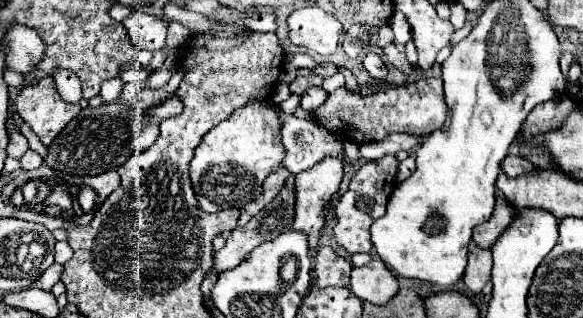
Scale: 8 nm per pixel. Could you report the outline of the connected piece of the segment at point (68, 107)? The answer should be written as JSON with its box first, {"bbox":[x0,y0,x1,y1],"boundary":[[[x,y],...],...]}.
{"bbox":[16,77,80,147],"boundary":[[[52,77],[40,79],[36,87],[24,87],[16,99],[16,109],[44,147],[48,147],[66,123],[80,113],[80,105],[60,99]]]}

